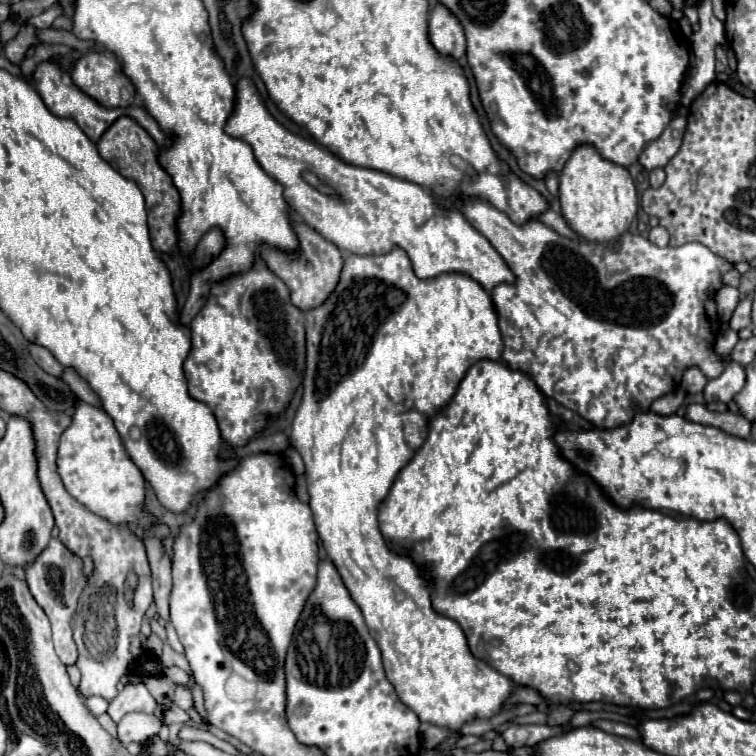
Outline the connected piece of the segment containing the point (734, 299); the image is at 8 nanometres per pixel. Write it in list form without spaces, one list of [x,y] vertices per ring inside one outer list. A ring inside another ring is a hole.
[[[724,286],[722,290],[718,290],[716,294],[716,304],[718,304],[718,314],[720,314],[720,322],[726,326],[732,318],[732,312],[738,304],[738,288],[734,286]]]

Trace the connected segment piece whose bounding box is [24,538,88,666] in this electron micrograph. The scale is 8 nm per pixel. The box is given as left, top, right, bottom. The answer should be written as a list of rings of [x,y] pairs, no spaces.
[[[52,538],[50,544],[36,556],[34,562],[24,566],[26,572],[26,582],[30,586],[30,592],[34,600],[40,604],[40,608],[46,612],[52,624],[52,634],[54,634],[54,648],[58,658],[62,660],[64,666],[76,664],[78,662],[78,650],[76,642],[72,638],[72,618],[78,610],[78,600],[88,584],[88,578],[84,576],[84,564],[82,558],[72,554],[58,538]]]

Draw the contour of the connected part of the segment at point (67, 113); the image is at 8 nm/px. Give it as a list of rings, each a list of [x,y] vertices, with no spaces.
[[[42,62],[36,72],[34,72],[34,84],[36,84],[36,90],[38,94],[42,96],[44,104],[48,106],[48,110],[56,116],[64,116],[64,118],[72,118],[82,130],[84,134],[92,140],[92,142],[98,142],[100,136],[108,130],[108,126],[112,126],[112,122],[116,122],[118,118],[122,116],[130,116],[132,120],[136,120],[152,138],[154,142],[160,146],[160,148],[168,148],[172,144],[172,138],[160,130],[158,122],[146,112],[146,108],[142,106],[130,106],[130,108],[104,108],[104,106],[98,106],[98,102],[94,102],[90,96],[86,96],[82,90],[78,90],[70,78],[70,74],[66,74],[64,70],[60,70],[56,64],[52,62]]]

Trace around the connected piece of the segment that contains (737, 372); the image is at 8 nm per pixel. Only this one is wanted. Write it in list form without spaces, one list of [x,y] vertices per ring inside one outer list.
[[[730,362],[728,368],[718,376],[708,380],[704,388],[704,400],[706,402],[730,402],[744,386],[746,374],[744,368],[738,362]]]

